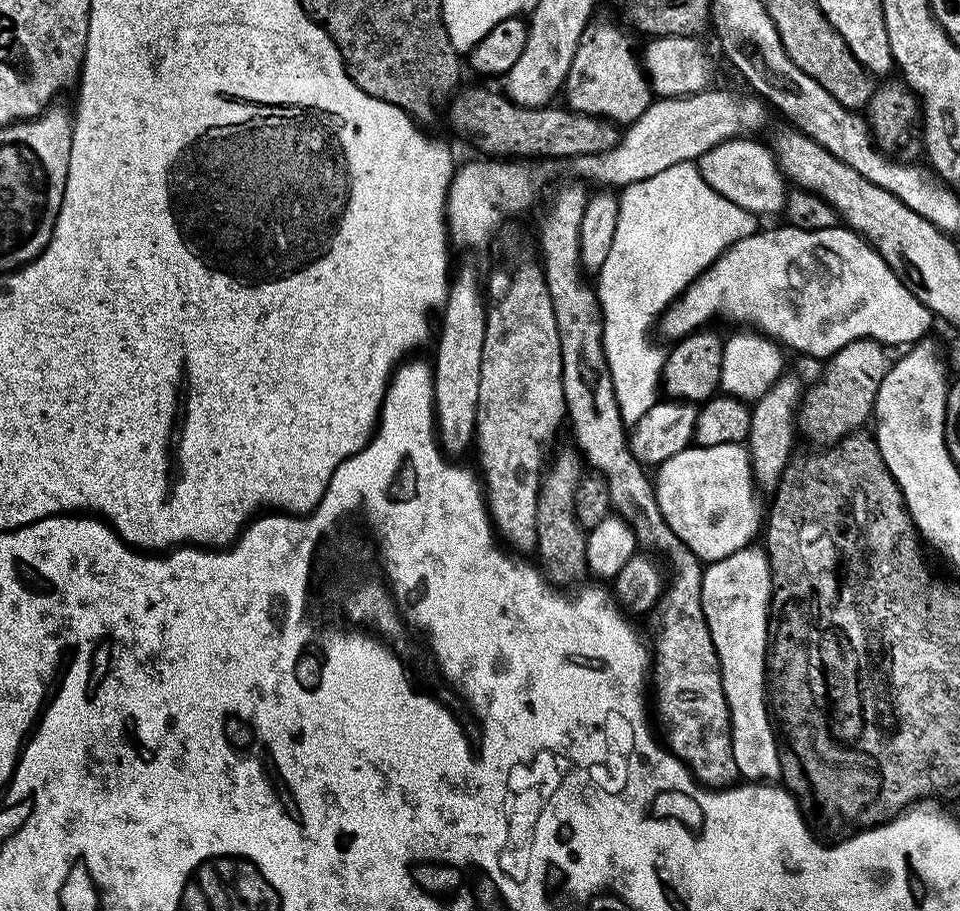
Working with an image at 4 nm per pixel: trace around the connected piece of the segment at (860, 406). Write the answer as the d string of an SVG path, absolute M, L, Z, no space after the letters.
M855 340L854 342L850 342L846 346L842 346L839 350L836 351L836 353L827 361L826 367L821 371L820 377L818 380L815 381L803 393L802 396L802 403L799 405L798 408L798 428L799 431L802 433L802 431L805 432L806 435L809 436L810 439L813 440L814 443L813 445L816 446L831 446L835 443L837 443L840 439L842 439L843 436L849 436L851 432L863 429L865 427L864 424L873 419L874 416L874 409L876 406L876 399L878 398L878 390L882 386L882 382L886 378L886 374L888 373L888 369L890 367L890 359L888 360L888 356L886 353L886 348L885 345L879 344L876 340Z

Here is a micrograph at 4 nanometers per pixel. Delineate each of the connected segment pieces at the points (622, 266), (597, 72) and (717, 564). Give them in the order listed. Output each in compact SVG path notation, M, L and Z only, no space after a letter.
M692 162L679 164L678 166L670 166L670 170L662 170L662 174L654 174L654 178L646 178L645 180L639 180L638 182L629 184L627 188L619 193L619 197L618 224L614 226L614 242L610 242L610 254L606 254L606 262L602 262L598 273L598 279L600 279L600 281L595 281L594 287L596 289L596 296L600 300L600 315L604 321L604 353L606 354L606 362L610 370L610 378L614 382L614 394L618 398L618 410L620 411L620 417L624 419L625 425L631 426L636 424L640 418L648 413L650 406L657 404L658 389L662 384L660 371L664 368L666 352L663 347L660 349L659 346L648 337L652 332L652 328L654 332L654 325L659 321L660 317L663 316L664 311L667 310L731 244L747 236L754 235L754 233L758 231L758 224L756 224L757 217L753 215L753 213L742 210L742 206L734 206L734 202L722 198L722 194L715 192L702 178L699 167Z
M596 18L588 23L582 30L578 50L574 50L574 62L570 62L570 70L564 79L563 103L573 112L627 126L646 114L653 99L652 86L631 38L608 20Z
M749 546L730 554L721 560L711 561L704 568L704 577L702 578L702 614L706 618L706 626L710 630L710 638L714 642L714 650L718 654L720 663L720 677L722 678L722 690L726 694L726 702L730 710L732 719L732 749L734 750L734 762L738 766L740 776L748 782L776 782L782 776L782 752L778 747L778 736L774 731L773 721L770 719L770 704L766 699L766 661L768 658L768 642L770 633L768 631L768 618L772 607L772 566L768 561L767 551L763 547Z

